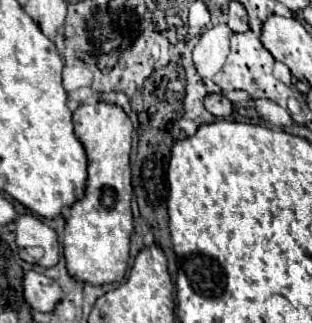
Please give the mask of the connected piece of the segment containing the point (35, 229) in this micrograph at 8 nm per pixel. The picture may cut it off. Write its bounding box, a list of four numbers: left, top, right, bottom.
[16,213,60,267]

